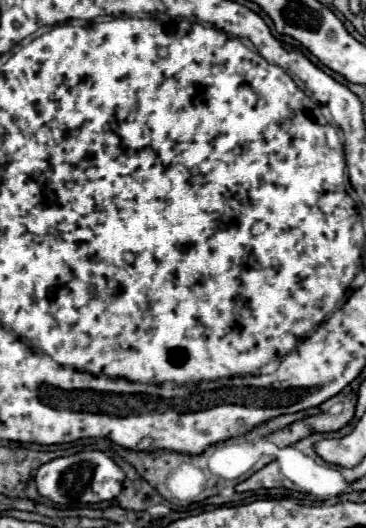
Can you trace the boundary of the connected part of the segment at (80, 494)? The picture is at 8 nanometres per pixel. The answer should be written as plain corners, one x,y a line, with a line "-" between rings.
88,450
66,458
56,458
40,466
34,480
38,492
56,504
96,504
96,502
114,500
120,494
124,472
104,452

